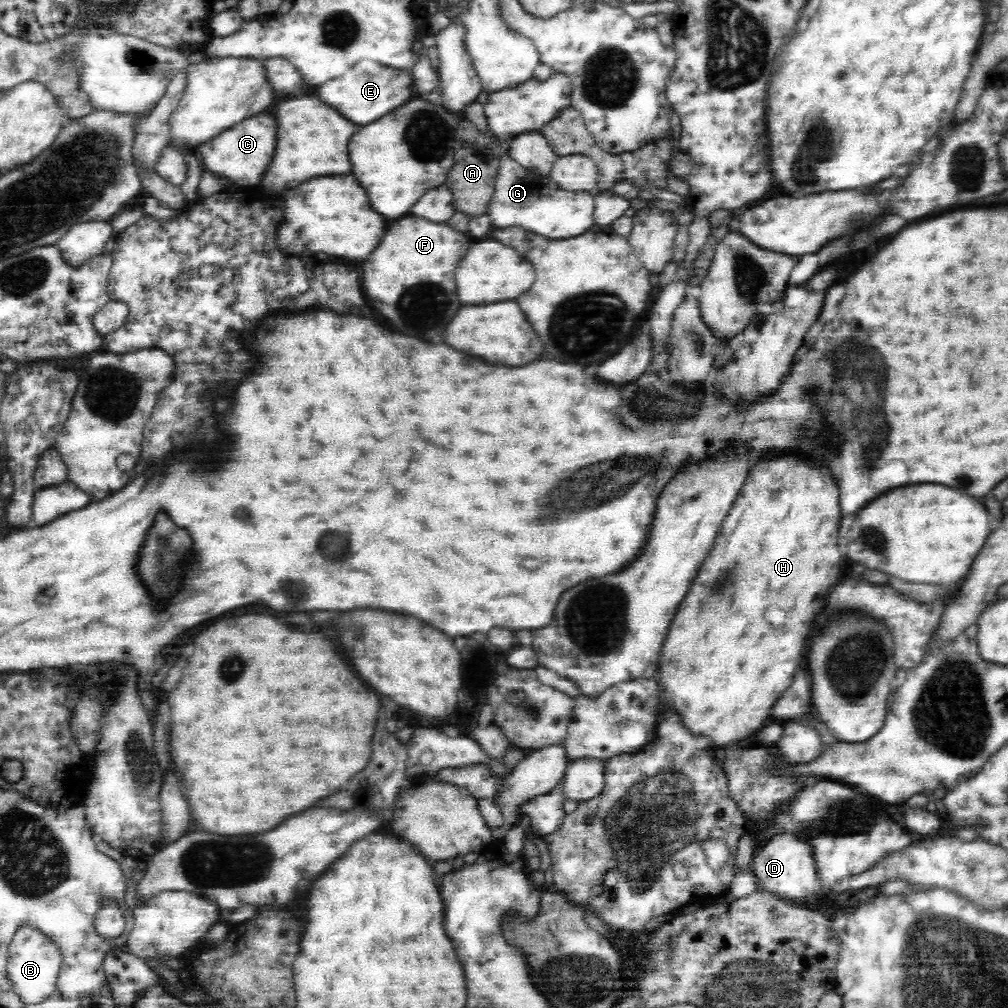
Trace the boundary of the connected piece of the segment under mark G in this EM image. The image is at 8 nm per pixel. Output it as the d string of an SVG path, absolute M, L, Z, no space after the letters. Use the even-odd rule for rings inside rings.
M504 153L497 160L493 184L493 195L486 212L493 228L523 228L540 236L548 236L550 240L560 240L578 236L594 225L595 196L590 192L561 189L551 175L542 175L534 168L528 170L509 153Z

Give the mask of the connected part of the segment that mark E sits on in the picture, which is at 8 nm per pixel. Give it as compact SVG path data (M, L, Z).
M362 59L344 71L340 78L333 78L322 84L318 88L318 96L325 104L336 108L338 114L342 114L346 120L364 126L406 104L412 98L412 90L410 70L400 70L370 59Z

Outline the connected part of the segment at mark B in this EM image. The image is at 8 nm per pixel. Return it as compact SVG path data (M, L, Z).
M22 928L14 934L6 959L12 989L25 1005L40 1004L52 996L60 968L60 952L50 940L44 940L44 936L40 936L40 932L36 932L36 929Z

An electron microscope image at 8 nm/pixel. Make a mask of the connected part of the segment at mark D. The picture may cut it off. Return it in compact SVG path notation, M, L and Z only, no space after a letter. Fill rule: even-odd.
M793 834L774 836L770 842L756 851L750 863L758 891L767 892L778 899L802 901L821 892L816 878L816 867L808 845L798 842Z

